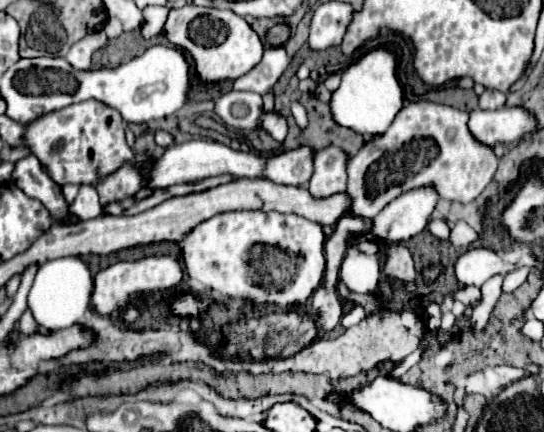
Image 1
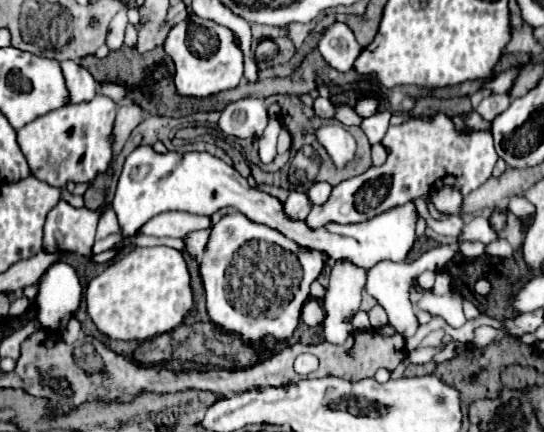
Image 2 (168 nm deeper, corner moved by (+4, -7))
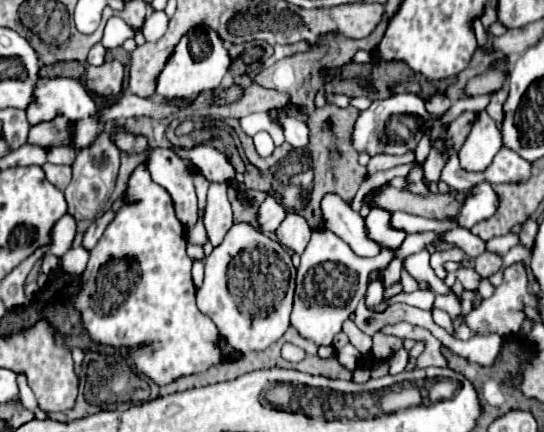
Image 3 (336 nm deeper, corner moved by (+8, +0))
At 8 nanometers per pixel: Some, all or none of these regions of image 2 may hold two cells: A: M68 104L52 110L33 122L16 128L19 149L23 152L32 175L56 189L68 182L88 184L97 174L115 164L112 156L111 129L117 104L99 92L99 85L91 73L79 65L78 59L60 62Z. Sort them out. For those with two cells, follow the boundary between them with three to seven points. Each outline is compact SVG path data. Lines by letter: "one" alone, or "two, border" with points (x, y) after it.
A: two, border (99, 92), (88, 101), (68, 104)

